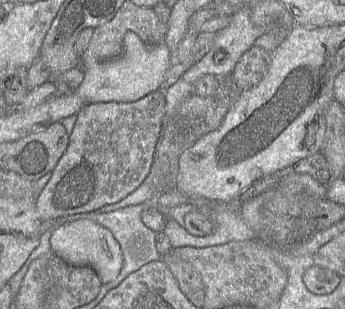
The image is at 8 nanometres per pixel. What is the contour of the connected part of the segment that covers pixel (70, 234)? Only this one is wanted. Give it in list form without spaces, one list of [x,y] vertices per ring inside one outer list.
[[[80,219],[60,225],[53,230],[50,245],[51,250],[68,264],[92,267],[103,284],[113,281],[123,266],[120,244],[111,231],[90,219]]]

